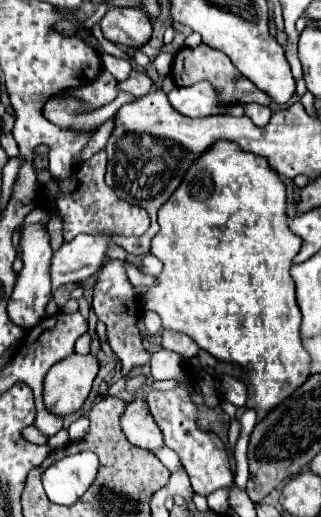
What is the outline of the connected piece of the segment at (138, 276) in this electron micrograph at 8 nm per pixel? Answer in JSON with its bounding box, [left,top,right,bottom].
[124,262,154,288]

